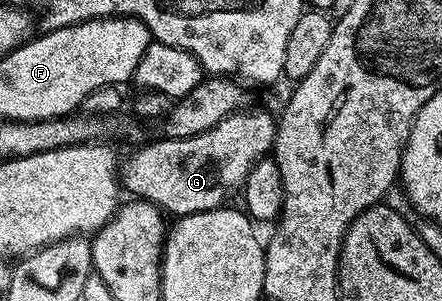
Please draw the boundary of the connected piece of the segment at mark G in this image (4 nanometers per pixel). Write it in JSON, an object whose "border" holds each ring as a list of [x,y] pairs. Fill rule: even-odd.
{"border":[[[249,109],[230,113],[209,131],[192,137],[164,136],[163,141],[141,146],[122,162],[122,188],[128,189],[132,198],[153,203],[172,218],[220,208],[234,189],[242,190],[255,162],[268,156],[275,143],[276,118],[263,109]]]}

